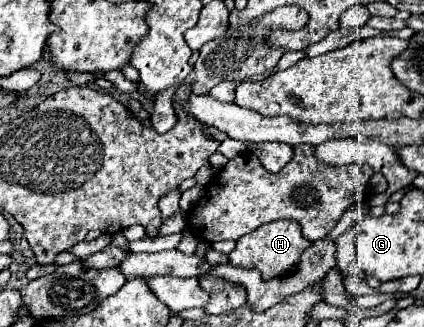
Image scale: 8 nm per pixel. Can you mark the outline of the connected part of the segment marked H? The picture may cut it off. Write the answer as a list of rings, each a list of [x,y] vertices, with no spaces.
[[[277,220],[259,226],[257,230],[239,238],[235,250],[229,254],[229,264],[239,268],[257,268],[265,280],[271,280],[275,276],[281,276],[281,272],[289,272],[299,262],[301,252],[307,246],[311,246],[311,242],[303,238],[301,228],[295,220]]]

